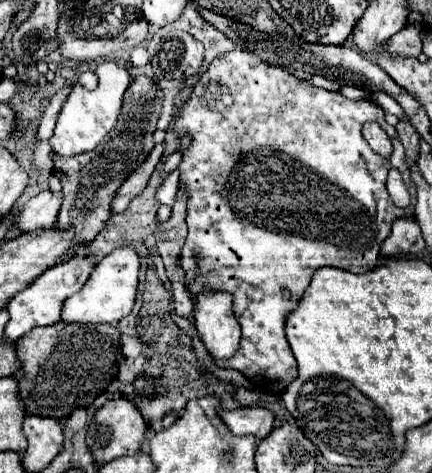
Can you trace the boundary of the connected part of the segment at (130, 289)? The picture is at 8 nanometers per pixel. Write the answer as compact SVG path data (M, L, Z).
M120 247L106 255L96 269L92 271L86 285L72 295L62 309L62 321L66 323L110 323L118 325L122 317L126 317L134 303L136 303L136 289L138 289L138 271L140 271L140 257L130 247Z

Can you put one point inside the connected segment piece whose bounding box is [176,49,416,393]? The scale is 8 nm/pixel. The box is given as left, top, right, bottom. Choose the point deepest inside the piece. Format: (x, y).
(281, 182)

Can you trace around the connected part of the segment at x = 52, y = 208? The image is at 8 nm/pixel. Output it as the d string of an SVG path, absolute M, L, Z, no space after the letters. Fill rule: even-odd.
M42 191L34 199L30 199L24 211L18 213L16 225L22 233L30 233L36 229L50 229L56 223L56 215L62 205L62 195L52 191Z

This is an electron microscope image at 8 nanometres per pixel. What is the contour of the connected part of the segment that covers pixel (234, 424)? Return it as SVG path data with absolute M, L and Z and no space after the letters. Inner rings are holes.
M240 407L234 411L224 411L220 415L224 423L230 427L234 435L250 435L254 433L258 439L264 439L272 427L276 415L266 407Z

